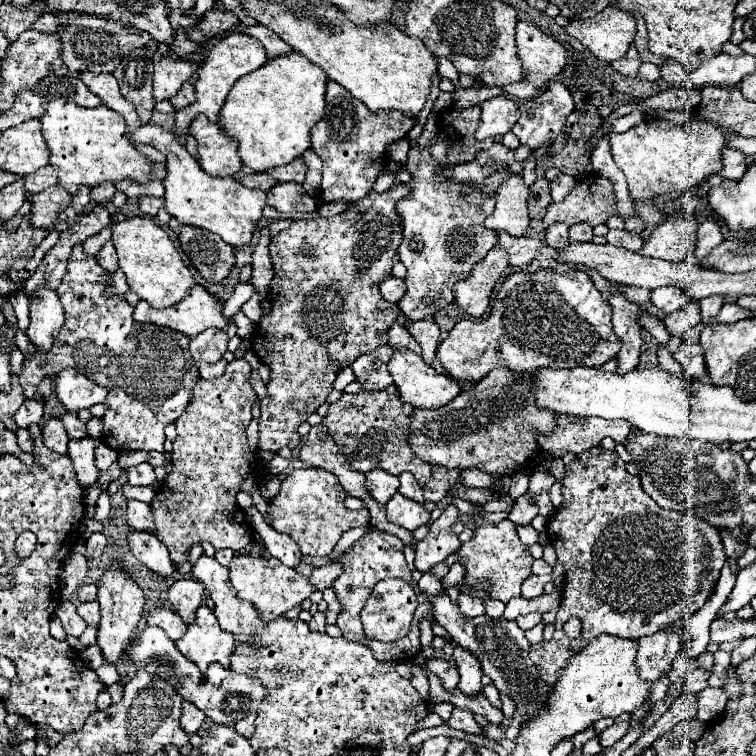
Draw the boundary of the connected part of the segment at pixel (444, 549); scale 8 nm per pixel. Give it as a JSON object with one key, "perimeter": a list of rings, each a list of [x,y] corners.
{"perimeter":[[[455,506],[445,508],[445,512],[431,524],[427,536],[417,542],[415,548],[415,568],[419,572],[429,572],[435,564],[445,562],[445,558],[461,546],[459,538],[451,532],[451,526],[457,522],[459,510]]]}

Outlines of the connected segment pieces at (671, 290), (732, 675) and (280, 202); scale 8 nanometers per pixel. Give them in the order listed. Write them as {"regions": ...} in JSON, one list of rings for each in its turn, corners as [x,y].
{"regions":[[[[669,286],[669,288],[657,288],[651,292],[651,300],[689,300],[685,296],[685,292],[681,292],[681,288],[675,288],[675,286]]],[[[729,666],[729,668],[727,668],[727,680],[725,680],[725,686],[723,686],[721,690],[727,694],[729,700],[741,698],[741,694],[743,694],[743,684],[741,684],[741,680],[739,680],[739,676],[737,676],[735,666]]],[[[277,182],[271,190],[267,190],[267,206],[281,214],[311,214],[317,210],[315,198],[309,196],[297,182]]]]}

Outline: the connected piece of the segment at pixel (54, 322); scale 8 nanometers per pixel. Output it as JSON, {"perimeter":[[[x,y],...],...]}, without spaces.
{"perimeter":[[[39,288],[31,300],[29,310],[31,322],[27,328],[27,336],[35,344],[35,348],[49,352],[63,324],[63,306],[57,292],[49,288]]]}

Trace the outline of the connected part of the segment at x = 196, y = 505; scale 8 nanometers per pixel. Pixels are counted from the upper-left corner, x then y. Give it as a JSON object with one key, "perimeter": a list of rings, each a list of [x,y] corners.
{"perimeter":[[[237,358],[229,362],[225,374],[217,380],[199,380],[193,388],[193,398],[185,412],[175,420],[177,440],[173,442],[171,450],[171,462],[173,470],[169,472],[167,480],[161,482],[159,494],[153,498],[151,508],[155,514],[155,526],[157,536],[161,536],[161,542],[169,548],[171,560],[179,566],[187,560],[187,552],[197,542],[211,542],[215,550],[231,548],[241,550],[251,542],[251,528],[243,514],[235,514],[239,510],[235,502],[235,494],[241,490],[241,480],[247,474],[261,474],[263,466],[259,466],[257,456],[247,446],[247,434],[245,428],[251,422],[251,404],[255,400],[253,386],[249,384],[249,362],[245,358]]]}

